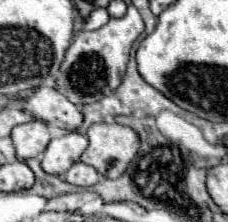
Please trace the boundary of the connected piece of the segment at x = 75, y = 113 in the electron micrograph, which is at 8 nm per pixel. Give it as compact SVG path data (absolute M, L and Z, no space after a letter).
M39 87L31 97L27 97L25 109L35 119L67 131L75 131L83 123L81 107L71 105L71 101L67 101L67 97L63 97L55 87Z

